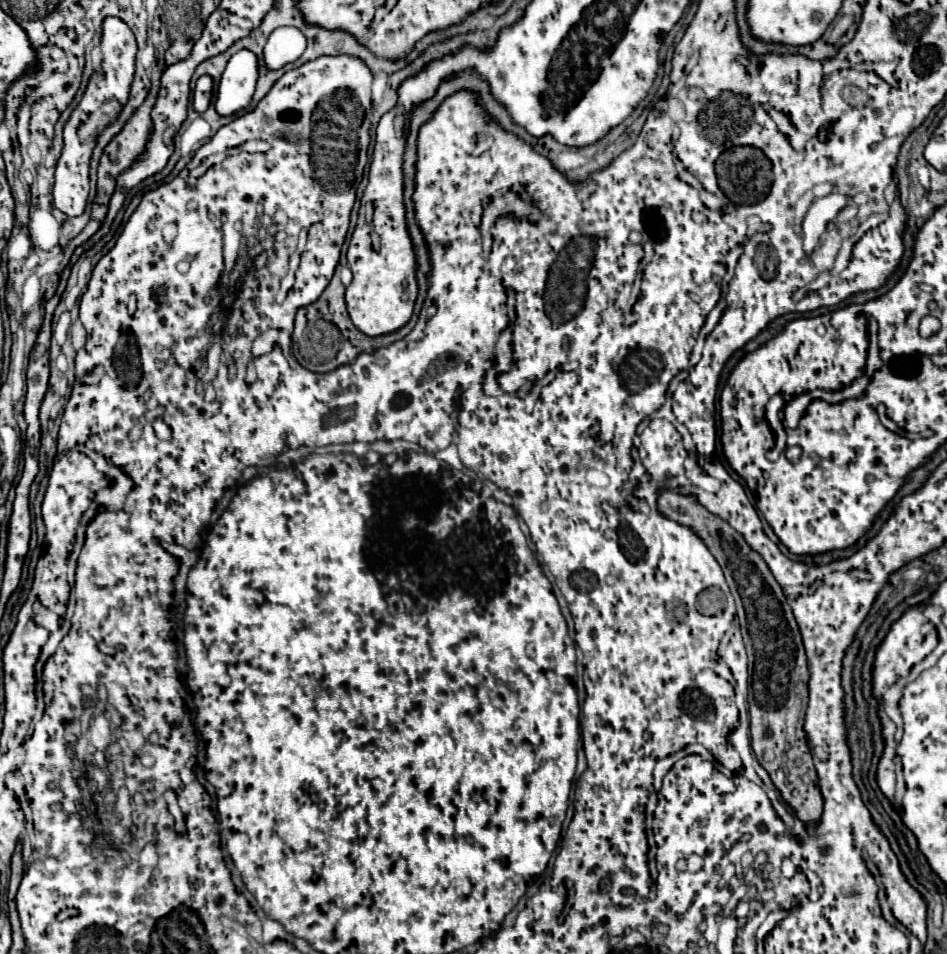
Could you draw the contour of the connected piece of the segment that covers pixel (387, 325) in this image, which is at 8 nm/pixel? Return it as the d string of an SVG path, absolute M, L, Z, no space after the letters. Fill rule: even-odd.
M384 114L378 122L375 145L370 164L370 182L364 190L362 204L374 202L376 216L374 228L382 238L382 248L376 252L370 244L368 224L358 220L356 230L352 234L347 250L347 261L354 280L346 288L346 304L348 314L354 326L366 336L382 336L402 328L412 312L414 302L418 298L418 282L416 282L416 252L412 238L408 234L406 208L404 208L404 170L402 170L402 146L400 138L394 134L394 118L396 114Z

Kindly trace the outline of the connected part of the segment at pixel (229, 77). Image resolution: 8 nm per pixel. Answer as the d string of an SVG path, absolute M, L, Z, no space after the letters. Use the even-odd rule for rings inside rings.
M248 50L236 52L230 58L220 80L214 104L216 112L220 112L222 116L230 116L240 110L246 110L256 88L256 76L258 76L258 58Z

